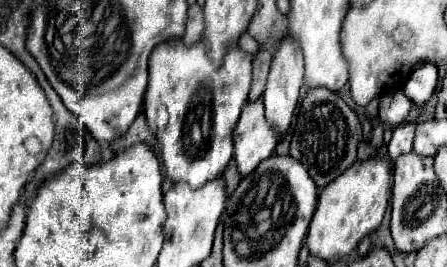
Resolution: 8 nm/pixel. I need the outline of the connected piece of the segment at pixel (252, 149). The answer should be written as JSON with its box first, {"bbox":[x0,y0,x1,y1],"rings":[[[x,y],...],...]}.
{"bbox":[233,100,277,176],"rings":[[[263,100],[249,102],[233,130],[235,162],[241,176],[249,176],[257,164],[269,158],[277,146],[277,132],[269,128],[263,116]]]}

